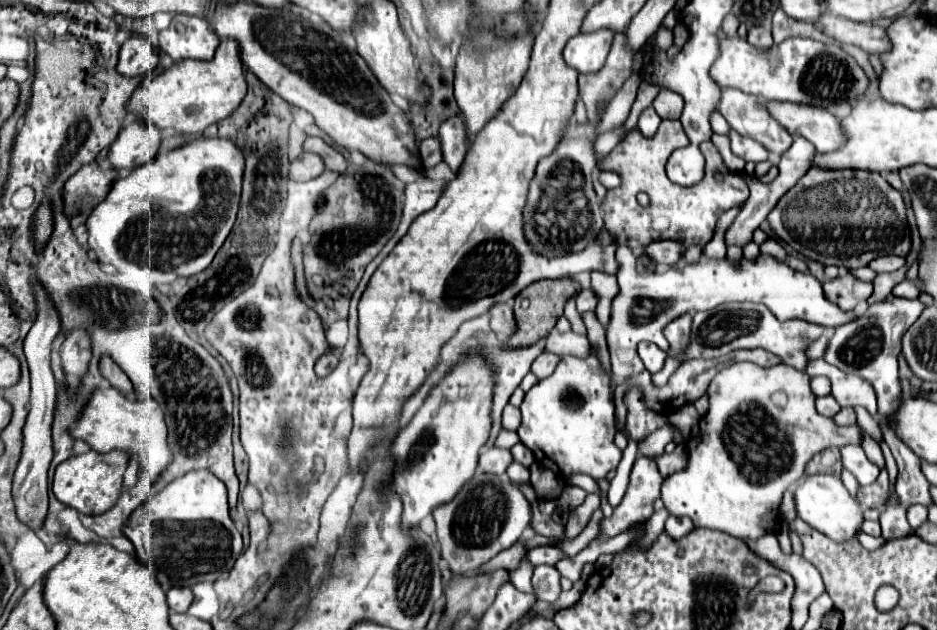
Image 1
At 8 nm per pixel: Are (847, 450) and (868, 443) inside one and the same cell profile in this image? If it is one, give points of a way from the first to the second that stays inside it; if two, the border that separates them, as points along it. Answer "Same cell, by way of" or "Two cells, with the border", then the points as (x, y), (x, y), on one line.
Two cells, with the border (860, 444), (862, 446), (862, 449), (864, 450), (864, 453), (866, 454), (866, 457), (870, 461), (872, 461), (872, 463), (875, 463), (881, 470)

